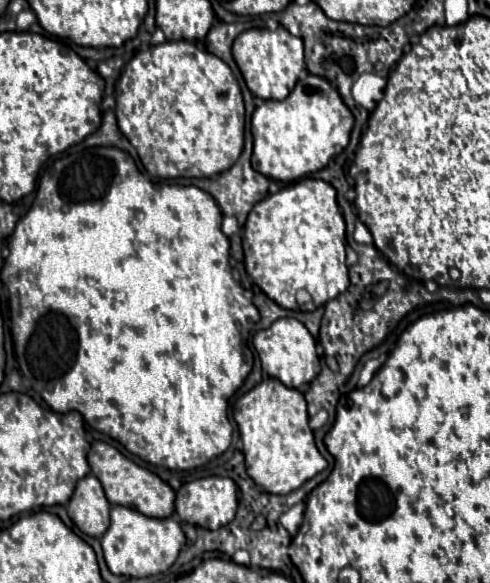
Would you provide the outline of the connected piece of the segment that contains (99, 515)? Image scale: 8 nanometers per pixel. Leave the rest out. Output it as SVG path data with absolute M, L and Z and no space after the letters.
M87 475L75 487L75 493L67 505L67 513L73 523L91 537L101 537L109 527L111 503L95 475Z

